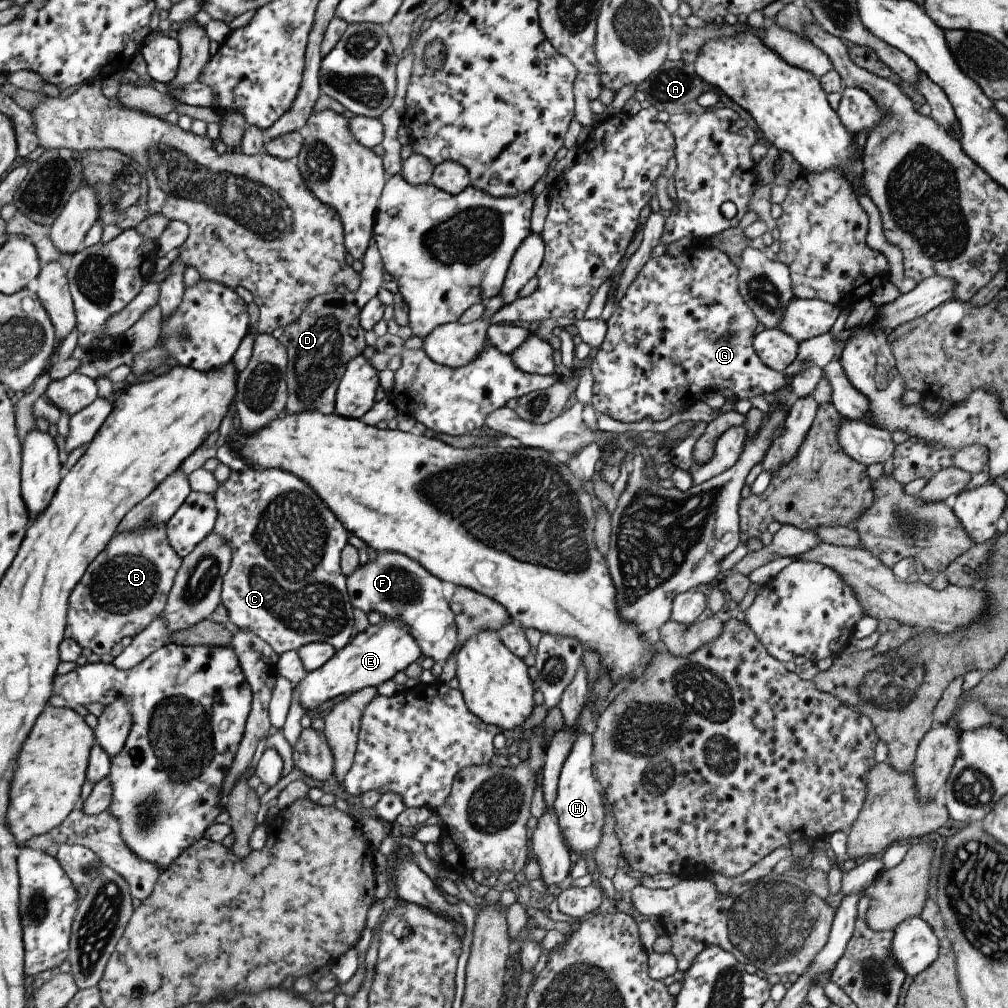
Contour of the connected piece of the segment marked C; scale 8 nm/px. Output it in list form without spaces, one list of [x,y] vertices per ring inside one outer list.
[[[221,444],[215,456],[230,470],[227,480],[211,492],[217,510],[211,534],[221,536],[231,548],[229,568],[222,575],[220,590],[220,603],[227,611],[230,627],[253,632],[278,655],[313,642],[331,644],[335,651],[343,648],[353,630],[351,600],[339,564],[349,533],[317,493],[297,476],[281,469],[249,468],[234,456],[227,444]]]

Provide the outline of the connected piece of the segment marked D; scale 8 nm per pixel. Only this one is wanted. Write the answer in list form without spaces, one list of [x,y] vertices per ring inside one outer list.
[[[372,238],[360,261],[362,269],[358,275],[361,280],[355,292],[340,294],[335,291],[327,295],[313,296],[313,300],[305,304],[297,320],[277,327],[270,334],[286,350],[286,414],[299,414],[307,410],[317,410],[321,414],[333,413],[334,394],[345,364],[353,356],[359,356],[366,346],[363,340],[364,330],[359,324],[359,313],[364,304],[376,296],[383,281],[380,254]]]

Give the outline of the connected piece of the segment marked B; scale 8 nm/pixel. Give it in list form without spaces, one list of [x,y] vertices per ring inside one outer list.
[[[161,522],[153,528],[115,532],[89,563],[67,600],[65,640],[59,644],[61,662],[81,662],[81,648],[107,654],[123,636],[135,636],[162,613],[182,561],[167,540],[165,526]]]

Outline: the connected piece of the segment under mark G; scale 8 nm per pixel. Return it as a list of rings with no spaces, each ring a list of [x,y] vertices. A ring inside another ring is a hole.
[[[711,246],[702,248],[685,247],[677,256],[667,256],[665,253],[662,255],[649,258],[645,261],[645,264],[637,272],[637,276],[633,278],[631,284],[625,288],[623,296],[621,296],[612,311],[609,318],[605,321],[606,331],[603,337],[603,342],[596,350],[592,363],[590,364],[591,374],[593,376],[593,386],[591,396],[591,406],[597,414],[607,414],[613,420],[619,420],[619,422],[637,422],[638,420],[665,420],[669,418],[671,414],[675,412],[681,412],[691,404],[695,404],[696,400],[703,398],[710,390],[718,391],[727,388],[733,392],[736,399],[751,400],[755,396],[765,396],[765,394],[775,394],[779,388],[783,388],[789,380],[785,374],[781,372],[773,372],[770,368],[767,368],[765,364],[761,364],[761,360],[757,358],[756,352],[753,350],[752,341],[754,335],[759,329],[759,324],[753,312],[749,310],[749,306],[745,304],[744,300],[741,300],[739,292],[737,290],[737,266],[729,260],[729,257],[725,252],[717,250]]]

